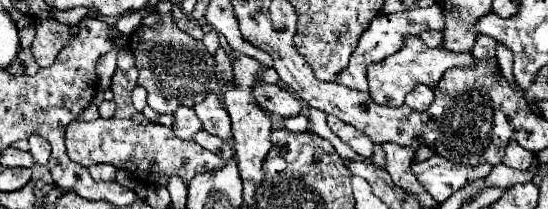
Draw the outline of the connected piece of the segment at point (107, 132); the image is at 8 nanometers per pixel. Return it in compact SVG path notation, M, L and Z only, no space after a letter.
M118 51L118 67L112 77L112 93L116 103L116 113L112 119L98 118L94 121L74 121L66 129L66 149L72 161L90 167L96 163L110 163L118 169L124 169L136 177L138 183L144 185L166 185L170 175L182 177L186 183L204 171L216 171L224 167L224 159L214 153L202 149L196 141L184 141L174 135L172 127L154 123L144 117L144 113L136 111L130 99L132 89L136 87L138 69L134 63L132 51Z

